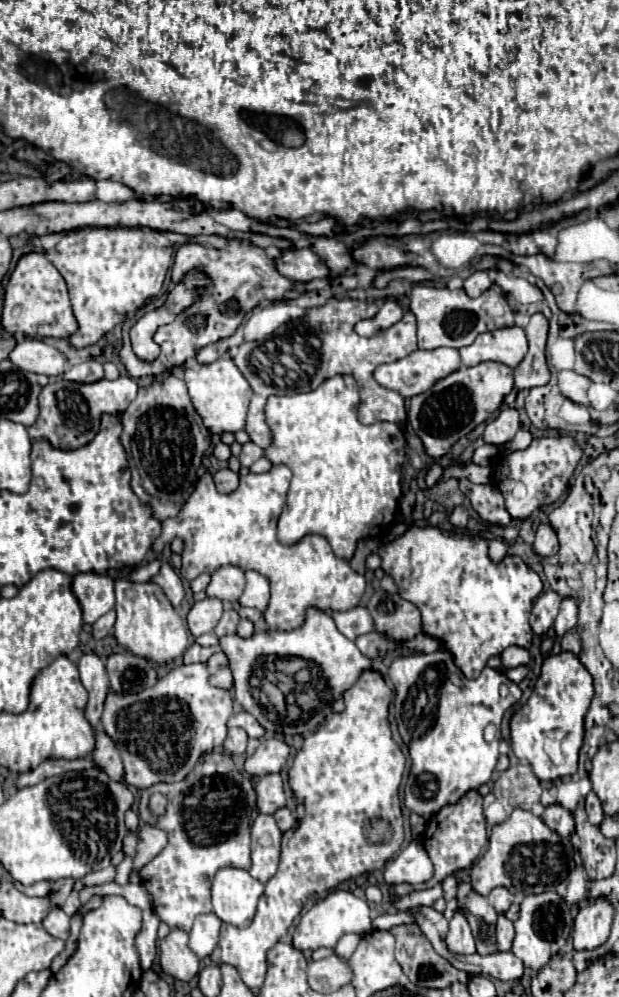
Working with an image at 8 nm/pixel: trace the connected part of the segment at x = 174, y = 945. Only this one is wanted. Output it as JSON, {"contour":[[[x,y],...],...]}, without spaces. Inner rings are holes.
{"contour":[[[172,929],[168,937],[160,939],[160,967],[166,975],[178,981],[190,981],[198,969],[200,961],[188,947],[188,933],[180,929]]]}

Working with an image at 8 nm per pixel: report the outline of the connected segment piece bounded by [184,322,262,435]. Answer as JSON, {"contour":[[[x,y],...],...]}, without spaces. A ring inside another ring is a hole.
{"contour":[[[243,322],[243,323],[242,323],[242,324],[241,324],[241,326],[240,326],[240,327],[239,327],[239,328],[238,328],[238,329],[237,329],[237,331],[236,331],[236,333],[235,333],[235,334],[234,334],[234,335],[232,335],[232,336],[231,336],[231,337],[229,337],[229,338],[226,338],[226,339],[221,339],[221,340],[219,340],[219,341],[224,341],[224,343],[226,343],[226,341],[228,341],[228,343],[230,343],[230,347],[228,347],[228,349],[226,349],[226,345],[224,345],[224,353],[222,353],[222,355],[220,355],[220,357],[218,357],[218,359],[212,359],[212,347],[208,347],[208,345],[207,345],[207,346],[206,346],[206,347],[203,347],[203,348],[201,348],[201,349],[200,349],[200,350],[199,350],[199,351],[198,351],[198,353],[197,353],[197,355],[196,355],[196,360],[197,360],[197,361],[198,361],[198,363],[199,363],[199,364],[200,364],[200,365],[198,365],[198,367],[196,367],[196,369],[186,369],[186,371],[184,371],[184,381],[186,381],[186,385],[188,385],[188,391],[190,391],[190,399],[192,399],[192,405],[194,405],[194,409],[196,409],[196,411],[198,411],[198,415],[200,415],[200,417],[202,417],[202,423],[204,423],[204,427],[206,427],[206,429],[208,429],[208,431],[210,431],[210,433],[218,433],[218,435],[222,435],[222,433],[226,433],[226,431],[230,431],[230,433],[236,433],[236,431],[242,431],[242,429],[244,429],[244,423],[246,423],[246,411],[248,411],[248,403],[250,403],[250,395],[252,395],[252,389],[250,389],[250,385],[248,385],[248,381],[246,381],[246,379],[244,379],[244,375],[242,375],[242,373],[240,373],[240,371],[238,371],[238,367],[236,367],[236,363],[234,363],[234,357],[236,357],[236,353],[238,353],[238,349],[240,349],[240,345],[242,345],[242,343],[258,343],[258,347],[259,347],[259,346],[260,346],[260,345],[261,345],[261,344],[262,344],[262,343],[259,343],[259,342],[247,342],[247,341],[244,341],[244,335],[243,335],[243,328],[244,328],[244,327],[243,327],[243,325],[244,325],[244,322]],[[200,351],[210,351],[210,353],[208,353],[208,359],[206,359],[206,361],[202,361],[202,353],[200,353]]]}

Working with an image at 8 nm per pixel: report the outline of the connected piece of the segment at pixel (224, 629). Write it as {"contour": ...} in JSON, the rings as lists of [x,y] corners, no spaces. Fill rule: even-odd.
{"contour":[[[228,609],[228,611],[224,611],[222,619],[218,621],[214,633],[216,633],[218,637],[224,637],[224,635],[230,635],[230,633],[236,633],[236,625],[238,625],[238,621],[240,621],[238,613],[236,613],[234,609]]]}

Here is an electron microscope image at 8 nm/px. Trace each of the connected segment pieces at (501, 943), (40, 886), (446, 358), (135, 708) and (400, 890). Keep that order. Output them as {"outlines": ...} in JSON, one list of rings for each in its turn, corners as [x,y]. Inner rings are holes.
{"outlines":[[[[500,915],[498,917],[498,925],[496,925],[496,945],[498,945],[498,951],[510,951],[512,939],[514,939],[514,925],[512,925],[510,919]]],[[[14,881],[14,885],[16,885],[24,895],[30,895],[30,897],[44,897],[44,895],[48,895],[48,891],[50,891],[50,883],[48,883],[48,881],[40,881],[40,883],[34,883],[34,885],[30,885],[30,887],[20,887],[20,885]]],[[[438,347],[438,349],[432,349],[432,351],[420,351],[418,349],[418,351],[394,361],[394,363],[386,363],[386,365],[376,367],[374,377],[382,387],[398,391],[402,397],[410,399],[414,395],[428,391],[436,381],[448,377],[458,367],[460,367],[460,353],[456,349],[450,349],[450,347]]],[[[180,665],[150,689],[132,695],[108,693],[102,727],[106,735],[116,743],[120,757],[124,761],[124,781],[138,789],[152,787],[156,783],[176,783],[182,781],[200,759],[200,755],[210,753],[214,747],[222,745],[226,739],[226,723],[232,717],[232,693],[210,685],[210,673],[206,665]]],[[[472,789],[470,793],[462,795],[456,803],[444,805],[432,817],[432,821],[426,825],[422,845],[434,863],[434,877],[426,883],[418,883],[418,885],[410,885],[410,883],[392,885],[394,895],[408,895],[410,891],[422,891],[422,889],[434,887],[450,873],[470,867],[480,857],[480,851],[486,845],[486,841],[488,841],[488,831],[486,831],[486,819],[484,819],[484,811],[482,811],[482,795],[476,789]]]]}

